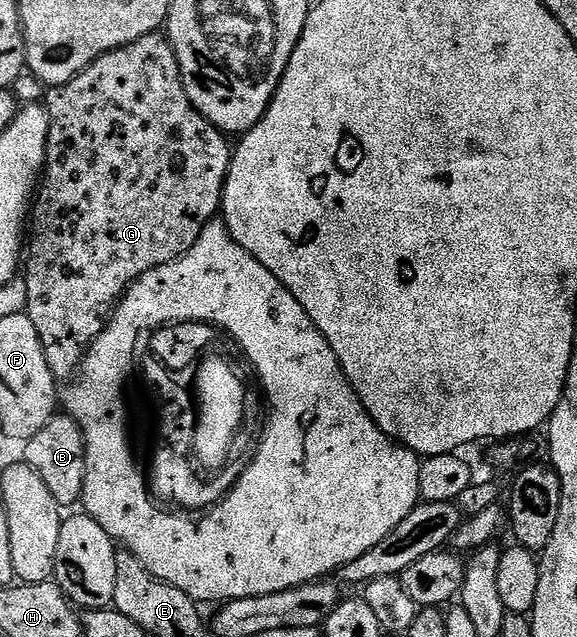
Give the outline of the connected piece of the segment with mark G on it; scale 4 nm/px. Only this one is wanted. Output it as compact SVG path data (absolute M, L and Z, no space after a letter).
M163 34L137 38L137 42L98 56L88 68L77 73L67 84L52 87L48 92L51 93L48 94L47 100L45 99L45 107L51 125L47 139L45 175L37 189L37 199L33 204L33 219L29 224L29 255L25 260L25 272L27 268L25 315L33 322L33 326L37 326L37 334L41 338L41 346L45 350L49 370L55 375L56 381L67 382L78 373L87 349L103 333L104 326L107 325L119 301L123 299L127 287L137 278L141 278L141 274L157 266L165 266L165 262L173 262L181 254L185 254L185 250L189 250L189 246L197 242L203 227L216 219L223 202L223 187L227 181L227 171L231 169L233 148L230 143L227 145L228 137L218 128L213 127L189 102L183 89L183 79L175 51L171 41Z

